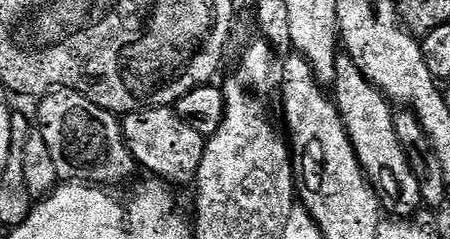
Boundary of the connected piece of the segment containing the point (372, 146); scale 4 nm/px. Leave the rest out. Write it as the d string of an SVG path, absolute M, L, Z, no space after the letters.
M339 52L336 53L336 58L335 75L329 86L367 183L373 188L380 207L388 215L410 218L420 211L423 197L419 191L417 176L413 176L413 168L409 168L409 160L401 148L401 140L397 140L392 103L363 75L361 68L353 64L348 54Z

